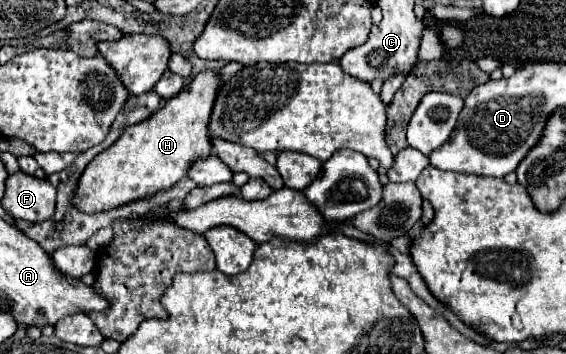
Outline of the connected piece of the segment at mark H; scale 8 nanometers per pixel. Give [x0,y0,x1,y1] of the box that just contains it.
[73,70,221,214]

